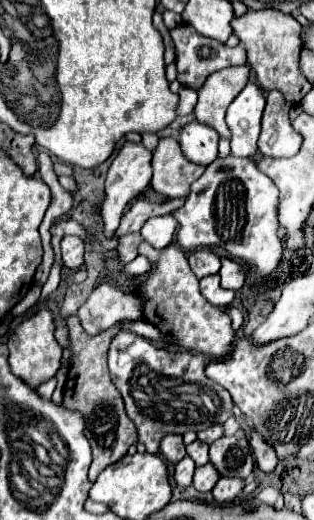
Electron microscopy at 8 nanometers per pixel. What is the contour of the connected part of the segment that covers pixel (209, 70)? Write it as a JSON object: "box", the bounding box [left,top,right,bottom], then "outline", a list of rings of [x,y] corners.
{"box":[172,23,246,91],"outline":[[[182,23],[178,27],[174,27],[172,31],[172,39],[176,45],[176,65],[178,65],[178,81],[182,83],[182,87],[194,89],[198,91],[198,87],[204,85],[204,81],[208,79],[208,75],[212,75],[214,71],[220,71],[224,67],[234,67],[234,65],[244,65],[246,63],[246,51],[242,45],[238,47],[228,47],[224,43],[218,43],[214,39],[202,37],[192,25]]]}

